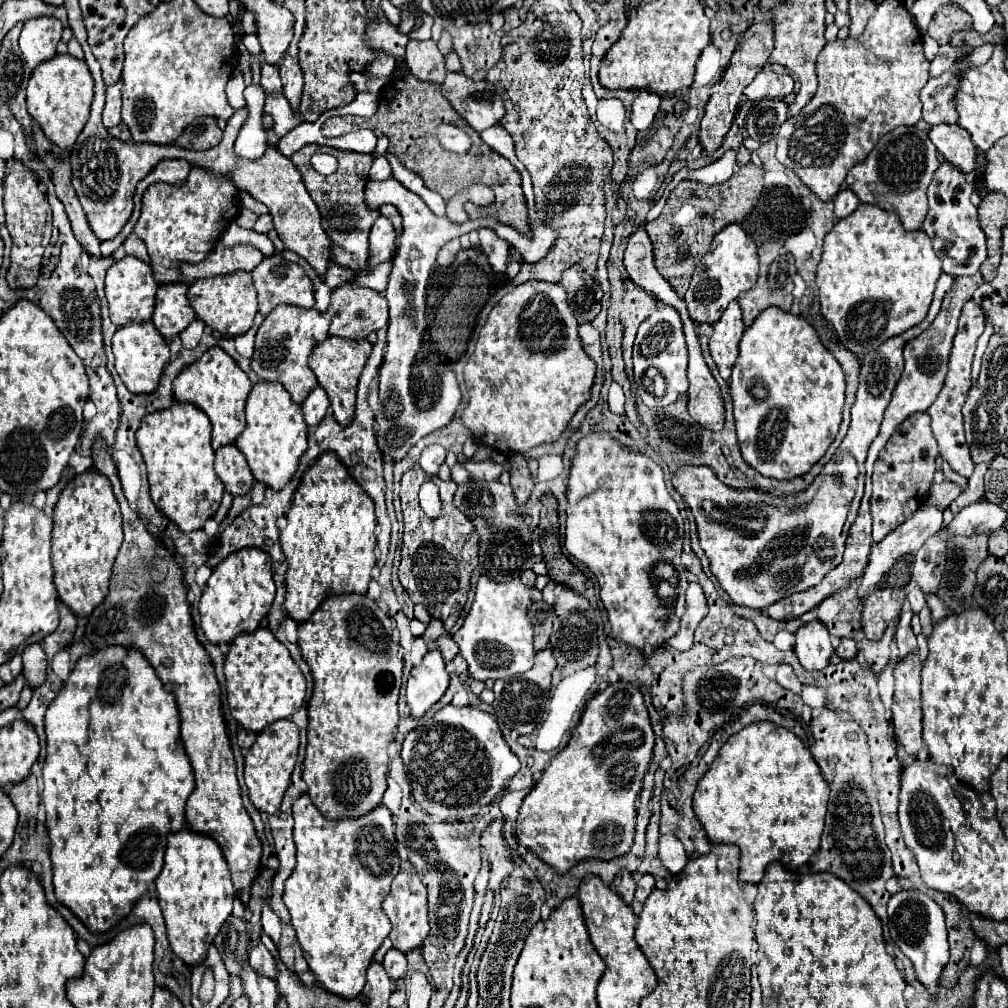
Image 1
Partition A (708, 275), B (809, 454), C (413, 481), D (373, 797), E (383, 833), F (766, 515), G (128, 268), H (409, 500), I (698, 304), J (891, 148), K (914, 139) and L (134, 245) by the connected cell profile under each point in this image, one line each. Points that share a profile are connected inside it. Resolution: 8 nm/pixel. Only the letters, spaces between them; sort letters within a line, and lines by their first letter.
A I
B
C H
D
E
F
G
J K
L

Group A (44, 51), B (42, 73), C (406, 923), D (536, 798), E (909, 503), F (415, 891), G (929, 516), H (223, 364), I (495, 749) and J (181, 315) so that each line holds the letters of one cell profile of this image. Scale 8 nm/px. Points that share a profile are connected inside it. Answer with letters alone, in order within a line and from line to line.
A
B
C F
D
E
G
H
I
J

